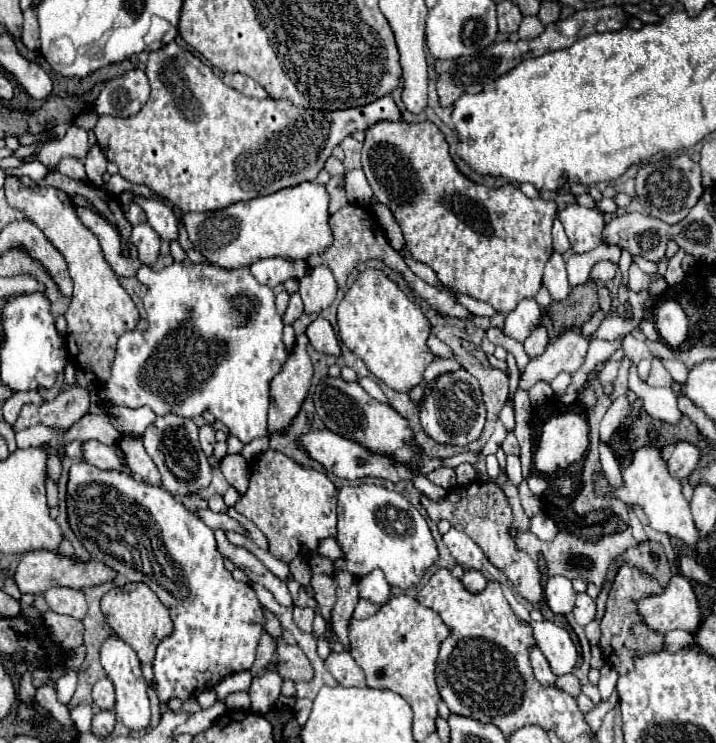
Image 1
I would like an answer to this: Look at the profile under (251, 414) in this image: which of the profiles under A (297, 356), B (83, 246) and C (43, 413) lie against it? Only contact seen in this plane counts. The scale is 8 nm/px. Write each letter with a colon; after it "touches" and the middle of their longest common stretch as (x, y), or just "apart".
A: touches (269, 394)
B: touches (114, 357)
C: touches (89, 401)

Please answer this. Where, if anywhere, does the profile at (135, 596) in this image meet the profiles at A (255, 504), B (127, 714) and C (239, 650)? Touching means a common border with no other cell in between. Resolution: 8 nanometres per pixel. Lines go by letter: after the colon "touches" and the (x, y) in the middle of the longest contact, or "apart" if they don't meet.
A: apart
B: touches (129, 646)
C: touches (164, 604)

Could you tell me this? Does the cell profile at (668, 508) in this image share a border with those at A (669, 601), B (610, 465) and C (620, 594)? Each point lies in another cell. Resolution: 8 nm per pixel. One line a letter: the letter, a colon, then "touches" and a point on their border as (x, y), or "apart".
A: apart
B: touches (610, 483)
C: apart

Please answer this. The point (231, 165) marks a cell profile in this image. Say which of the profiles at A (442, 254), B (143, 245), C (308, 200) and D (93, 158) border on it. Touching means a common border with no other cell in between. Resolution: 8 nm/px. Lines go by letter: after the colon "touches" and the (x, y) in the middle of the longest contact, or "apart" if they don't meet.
A: touches (383, 120)
B: apart
C: touches (248, 199)
D: touches (102, 152)

